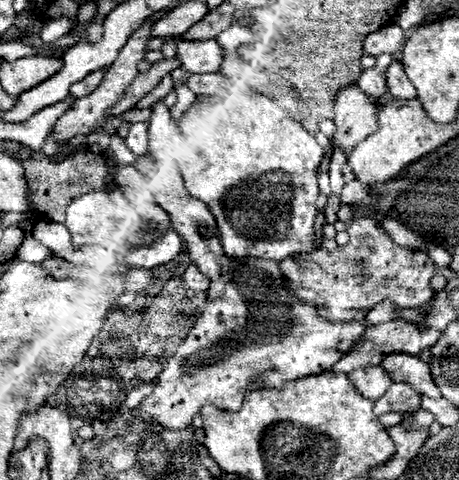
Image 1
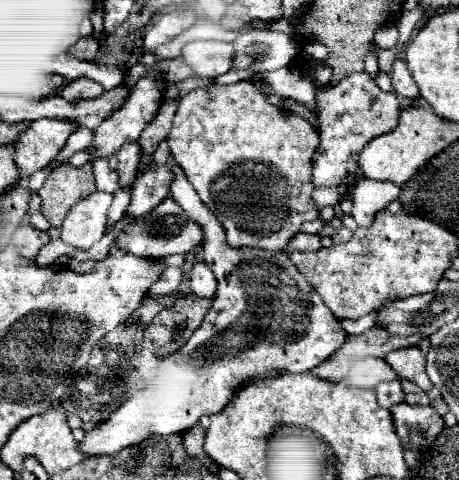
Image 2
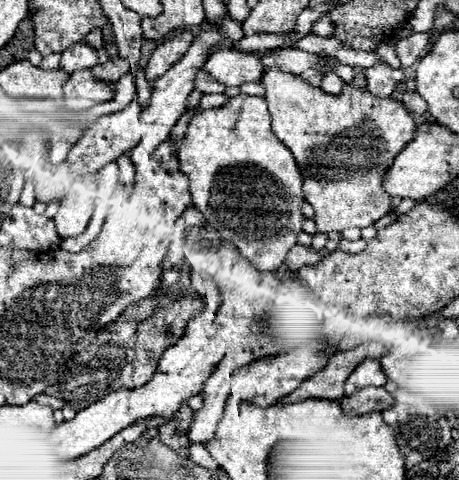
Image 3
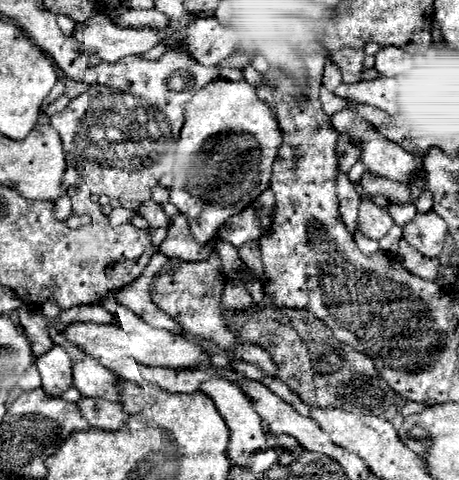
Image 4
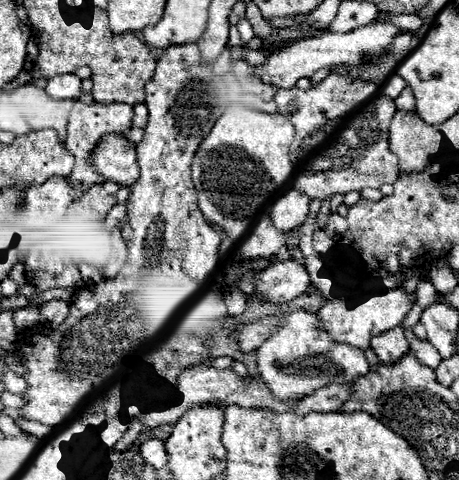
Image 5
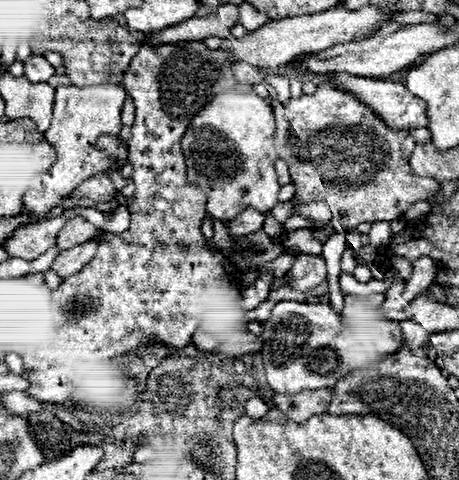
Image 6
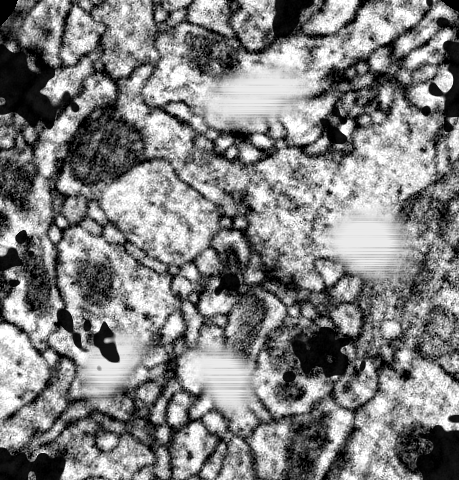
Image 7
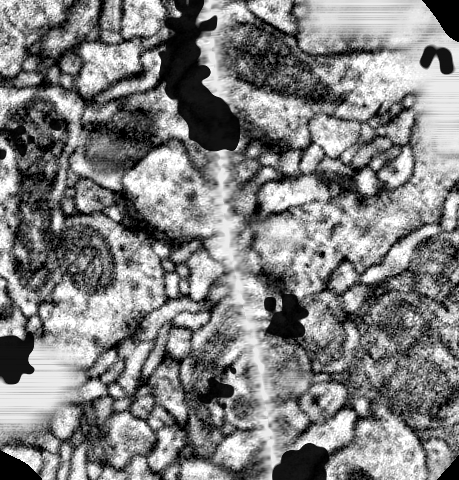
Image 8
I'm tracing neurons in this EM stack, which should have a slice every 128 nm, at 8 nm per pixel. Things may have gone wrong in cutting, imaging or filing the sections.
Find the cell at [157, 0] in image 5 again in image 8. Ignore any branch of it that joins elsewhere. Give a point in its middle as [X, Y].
[143, 13]

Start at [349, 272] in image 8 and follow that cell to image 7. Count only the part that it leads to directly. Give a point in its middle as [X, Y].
[332, 271]

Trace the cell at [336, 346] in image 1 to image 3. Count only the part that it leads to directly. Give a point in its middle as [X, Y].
[262, 311]

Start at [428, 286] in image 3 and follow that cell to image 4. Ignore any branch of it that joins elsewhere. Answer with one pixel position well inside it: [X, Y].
[30, 252]

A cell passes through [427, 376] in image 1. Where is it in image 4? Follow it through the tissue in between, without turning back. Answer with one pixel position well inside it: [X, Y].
[55, 367]

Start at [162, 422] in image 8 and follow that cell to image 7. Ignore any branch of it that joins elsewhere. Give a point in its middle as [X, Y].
[236, 478]

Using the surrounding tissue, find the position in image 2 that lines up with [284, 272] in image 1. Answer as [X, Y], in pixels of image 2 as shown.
[288, 267]

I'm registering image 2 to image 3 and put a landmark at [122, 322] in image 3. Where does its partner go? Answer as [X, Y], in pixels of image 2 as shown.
[131, 336]

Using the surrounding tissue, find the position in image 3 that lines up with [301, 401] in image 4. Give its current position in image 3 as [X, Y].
[147, 399]

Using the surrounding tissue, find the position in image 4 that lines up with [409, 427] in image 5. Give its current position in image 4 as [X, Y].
[44, 444]

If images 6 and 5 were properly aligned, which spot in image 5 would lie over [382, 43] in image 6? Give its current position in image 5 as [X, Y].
[384, 39]

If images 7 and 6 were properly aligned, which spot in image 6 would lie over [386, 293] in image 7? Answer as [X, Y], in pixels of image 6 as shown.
[199, 392]

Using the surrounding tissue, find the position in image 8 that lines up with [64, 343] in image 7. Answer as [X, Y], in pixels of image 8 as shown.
[45, 307]

